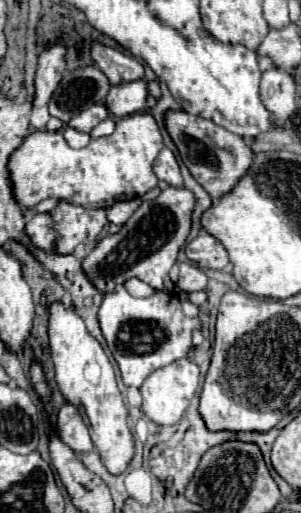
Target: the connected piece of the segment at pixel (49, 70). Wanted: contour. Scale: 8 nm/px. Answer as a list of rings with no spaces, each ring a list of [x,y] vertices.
[[[61,44],[53,46],[51,50],[45,50],[39,56],[37,72],[35,72],[35,96],[33,96],[33,108],[45,106],[51,100],[51,94],[55,92],[61,76],[65,70],[65,48]]]

